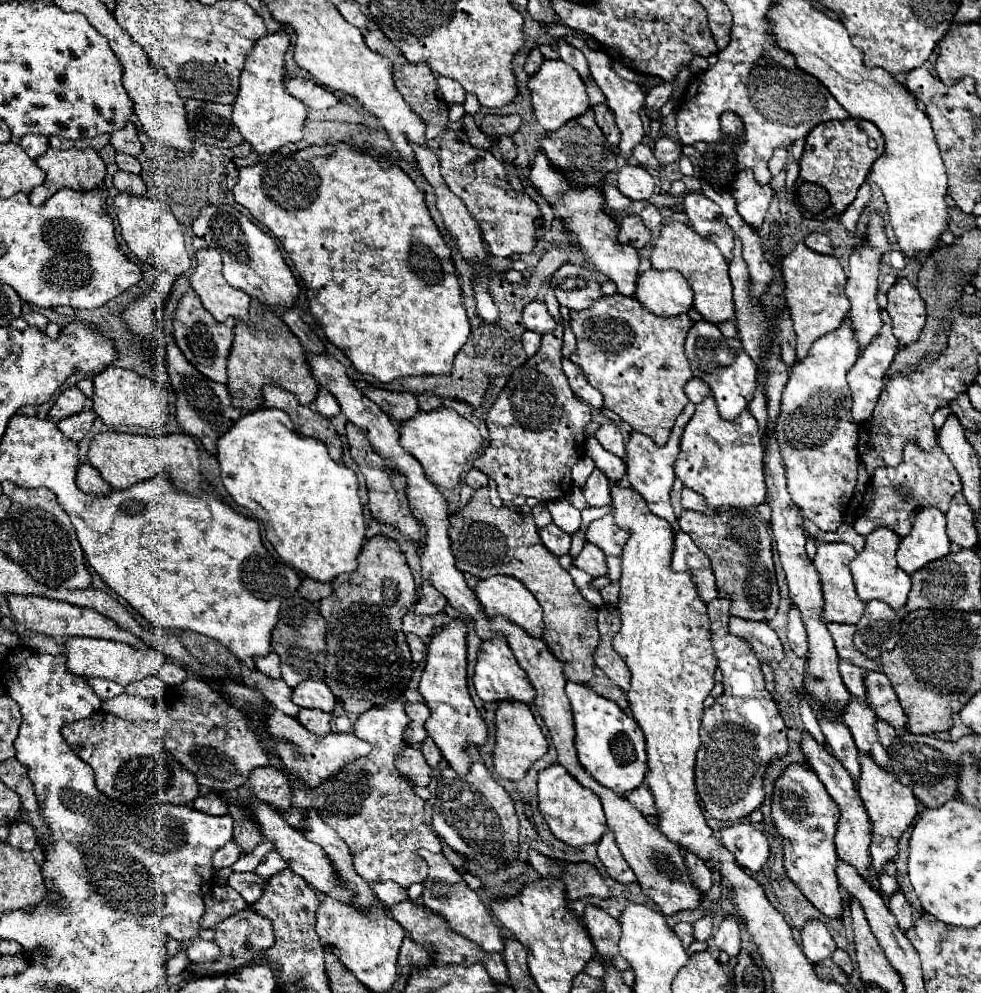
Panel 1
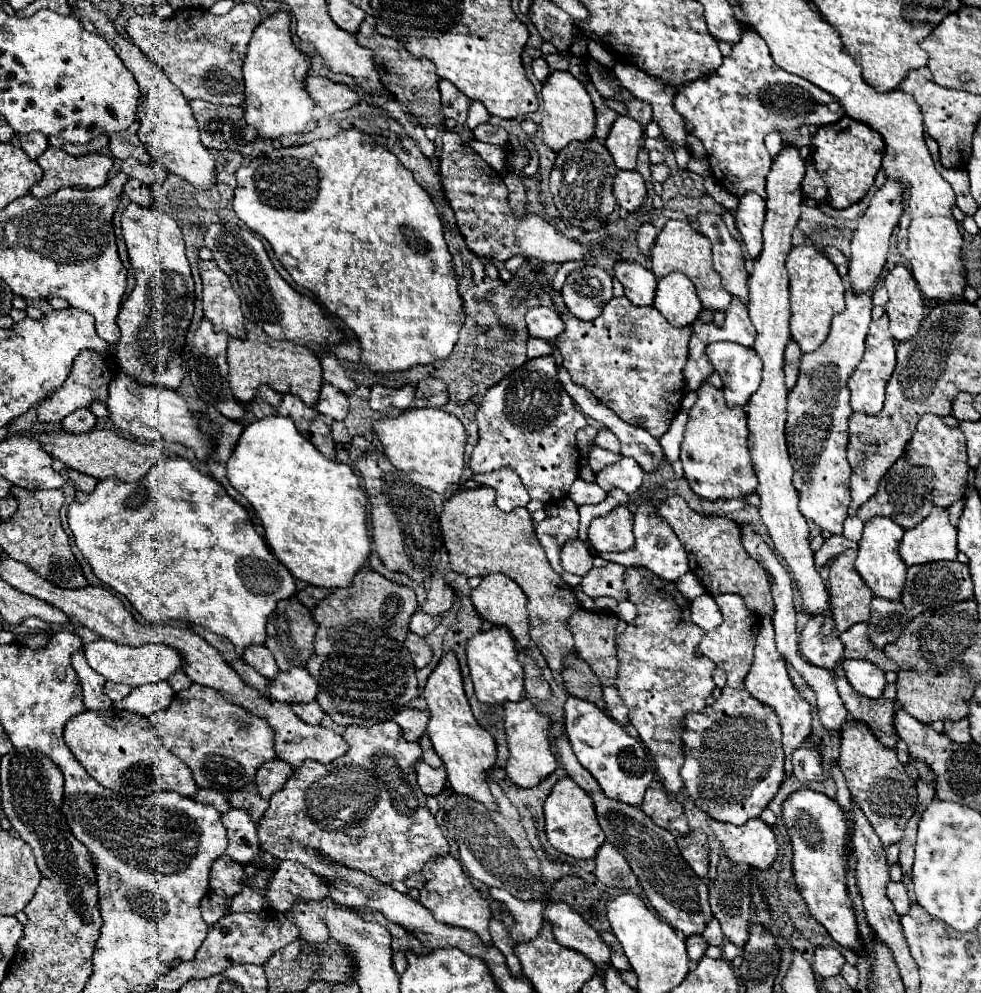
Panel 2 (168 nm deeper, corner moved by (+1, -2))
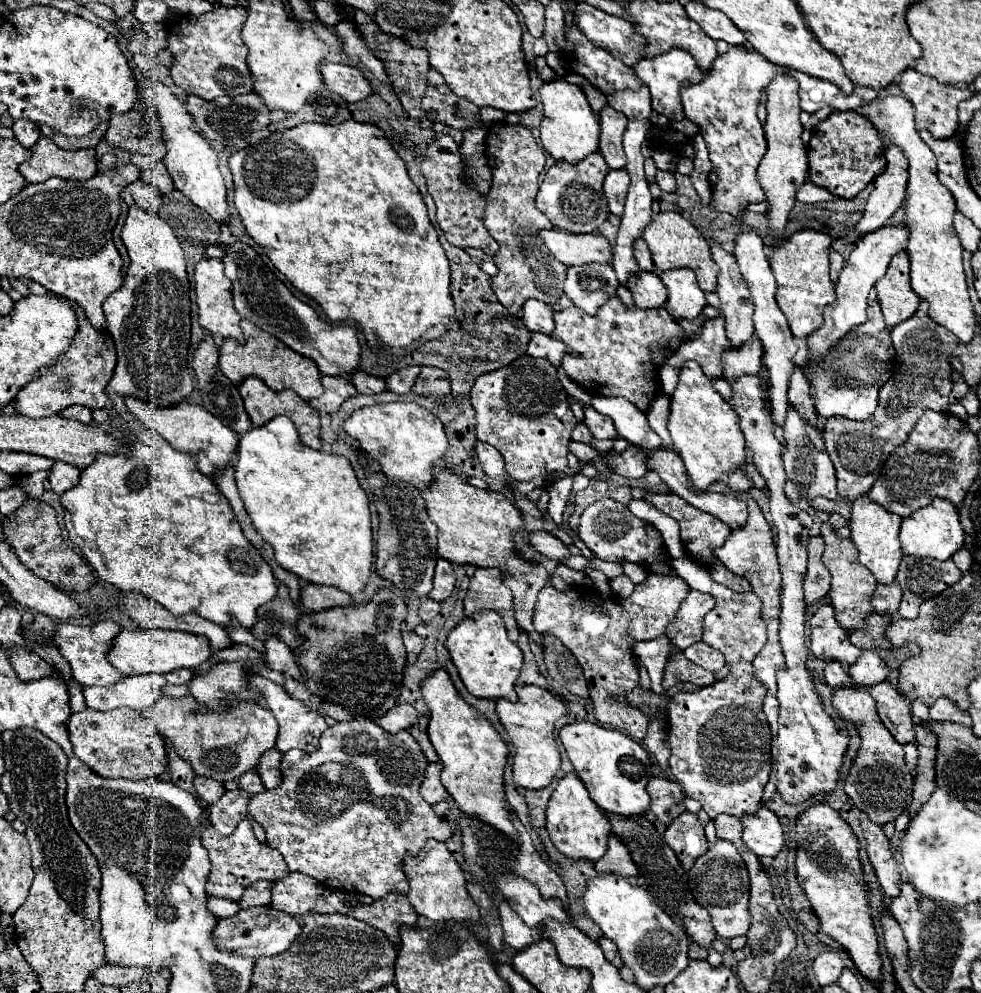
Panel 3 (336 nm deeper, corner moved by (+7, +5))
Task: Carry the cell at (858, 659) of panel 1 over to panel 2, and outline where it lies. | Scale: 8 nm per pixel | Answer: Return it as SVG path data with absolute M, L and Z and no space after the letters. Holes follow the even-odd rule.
M856 623L848 631L840 633L840 639L846 647L846 659L868 659L882 667L884 671L898 671L898 665L884 655L882 649L874 647L868 639L868 625L866 623Z

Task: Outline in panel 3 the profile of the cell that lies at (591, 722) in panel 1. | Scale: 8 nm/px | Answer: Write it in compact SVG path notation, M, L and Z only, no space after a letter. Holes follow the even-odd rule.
M578 720L566 724L560 730L560 740L568 752L570 762L574 764L580 780L590 792L590 798L608 812L632 816L644 814L650 800L646 794L646 784L652 778L652 764L648 752L624 732L616 732L594 724L590 720Z

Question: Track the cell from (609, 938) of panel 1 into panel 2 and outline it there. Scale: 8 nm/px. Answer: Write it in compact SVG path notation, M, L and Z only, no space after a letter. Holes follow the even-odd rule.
M602 933L602 941L610 947L610 963L612 963L612 967L614 969L618 969L618 971L624 971L624 969L630 969L630 965L628 965L628 959L622 955L622 947L620 947L620 943L618 943L618 939L614 939L614 935L612 933Z

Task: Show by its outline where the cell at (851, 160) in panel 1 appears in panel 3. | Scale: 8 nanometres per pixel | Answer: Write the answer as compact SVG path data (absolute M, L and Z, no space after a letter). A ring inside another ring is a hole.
M854 110L836 112L836 140L814 134L808 144L808 178L838 198L854 198L884 170L884 144L880 134Z

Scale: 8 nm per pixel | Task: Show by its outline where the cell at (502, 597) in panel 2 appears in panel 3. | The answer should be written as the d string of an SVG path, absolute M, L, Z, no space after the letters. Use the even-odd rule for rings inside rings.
M478 568L470 578L470 586L464 598L464 614L472 616L480 610L494 610L502 616L508 636L512 642L518 640L518 624L514 620L512 592L504 586L502 570L498 568Z

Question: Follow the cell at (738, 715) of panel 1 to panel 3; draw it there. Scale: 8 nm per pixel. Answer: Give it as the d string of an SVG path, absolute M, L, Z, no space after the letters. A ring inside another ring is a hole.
M686 556L672 560L672 566L678 576L682 576L690 588L710 594L716 600L714 610L710 610L704 618L704 634L702 642L716 648L724 654L726 666L730 668L728 676L716 684L704 686L698 692L678 692L670 698L668 714L670 714L670 772L676 782L684 788L688 798L694 798L702 804L704 812L714 820L718 814L730 814L740 818L744 812L756 812L762 806L764 786L770 778L772 758L770 758L770 744L772 734L762 712L764 702L764 686L754 684L756 678L752 676L752 660L766 644L766 628L760 620L760 598L754 592L734 592L722 584L716 584L706 568L690 562Z

